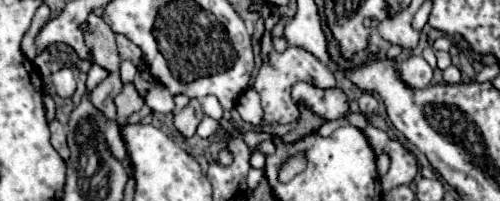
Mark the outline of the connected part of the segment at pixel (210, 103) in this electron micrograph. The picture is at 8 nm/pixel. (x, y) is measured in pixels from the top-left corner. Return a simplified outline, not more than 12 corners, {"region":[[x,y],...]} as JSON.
{"region":[[214,95],[200,99],[206,116],[222,119],[224,109]]}

